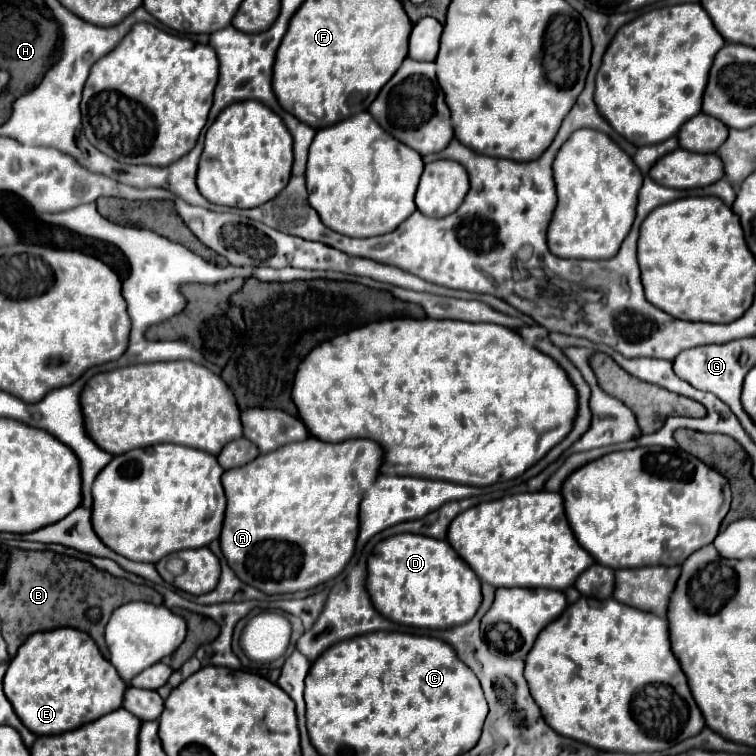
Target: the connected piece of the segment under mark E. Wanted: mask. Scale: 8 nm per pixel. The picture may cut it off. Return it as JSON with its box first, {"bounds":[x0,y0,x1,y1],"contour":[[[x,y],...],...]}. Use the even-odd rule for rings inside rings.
{"bounds":[4,627,126,737],"contour":[[[72,627],[28,637],[4,677],[8,701],[20,721],[38,737],[66,733],[116,711],[122,705],[124,689],[126,683],[120,679],[114,665],[102,657],[92,637]]]}

